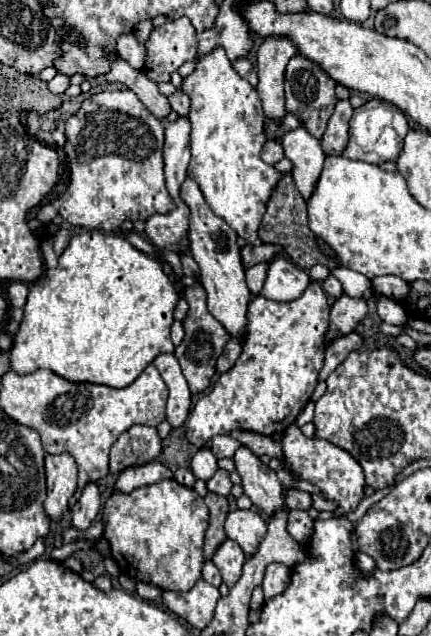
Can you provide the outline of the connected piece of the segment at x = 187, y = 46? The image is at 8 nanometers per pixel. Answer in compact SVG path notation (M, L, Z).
M186 16L176 18L152 30L146 50L148 58L144 74L154 82L168 82L172 72L176 72L186 60L198 56L196 30Z

